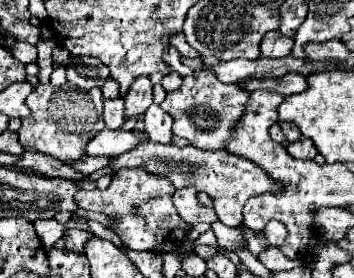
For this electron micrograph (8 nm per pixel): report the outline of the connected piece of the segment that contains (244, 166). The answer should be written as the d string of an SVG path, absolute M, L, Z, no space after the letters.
M143 143L143 145L135 147L133 151L113 157L109 167L113 171L125 169L125 167L127 169L141 167L155 175L167 177L175 185L175 189L193 185L213 199L213 207L215 207L215 213L219 215L219 221L229 227L239 227L243 223L241 211L249 197L279 189L279 185L273 179L269 179L267 173L263 169L259 169L255 163L235 157L235 155L229 155L223 149L221 151L205 151L205 149L197 149L193 145L175 147L175 145L161 145L161 143Z

